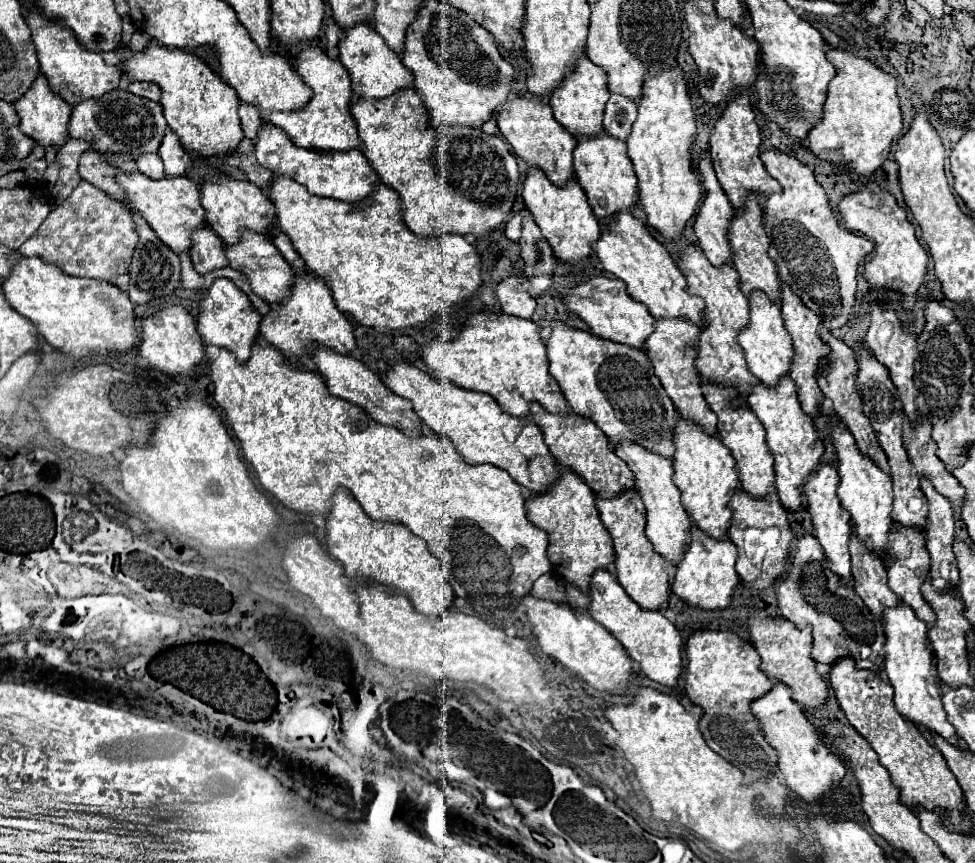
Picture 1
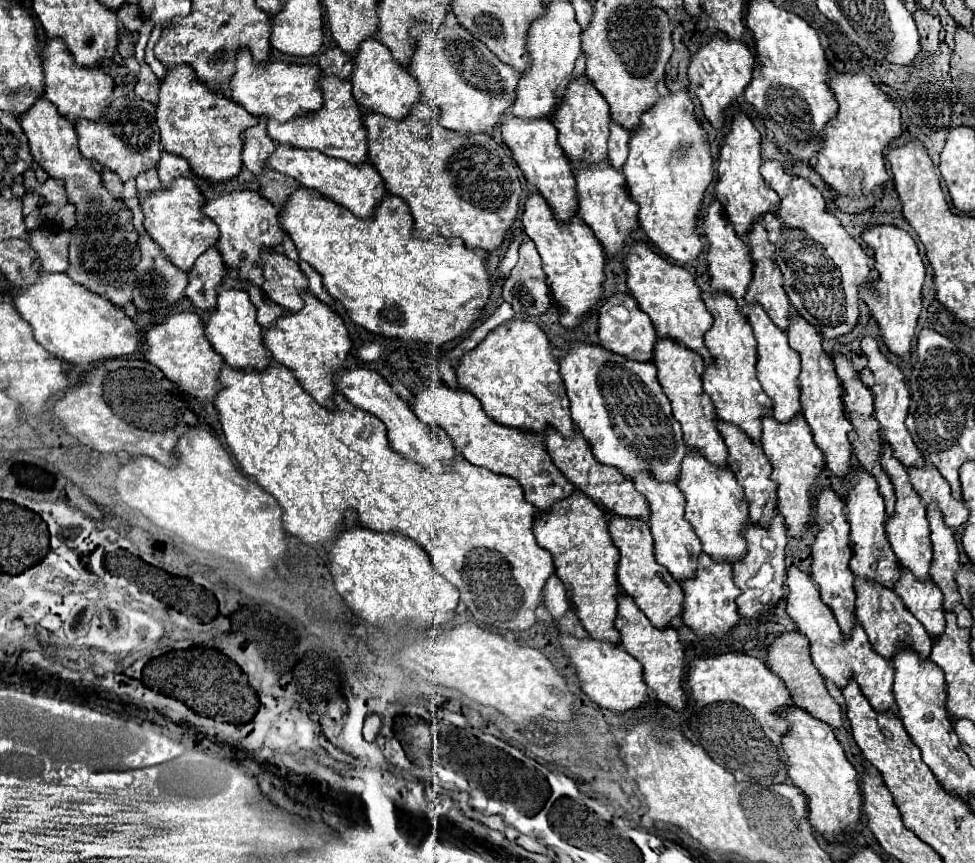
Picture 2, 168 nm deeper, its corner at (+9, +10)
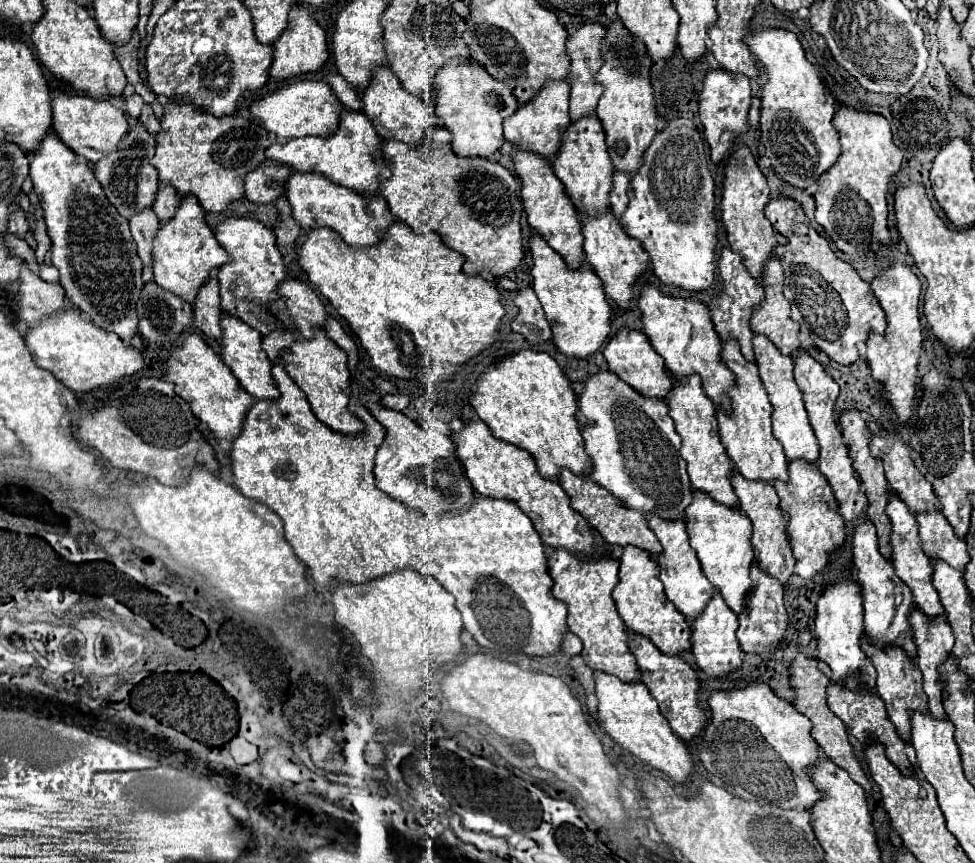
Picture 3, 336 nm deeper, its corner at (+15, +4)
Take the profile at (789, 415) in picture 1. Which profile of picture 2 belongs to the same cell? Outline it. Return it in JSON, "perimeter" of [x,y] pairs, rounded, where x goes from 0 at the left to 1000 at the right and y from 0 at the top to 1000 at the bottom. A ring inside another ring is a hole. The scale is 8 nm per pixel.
{"perimeter":[[[815,480],[809,489],[799,489],[793,482],[783,482],[783,503],[781,517],[793,540],[791,554],[797,559],[797,591],[805,600],[809,621],[822,623],[828,607],[832,605],[832,565],[836,554],[846,542],[844,524],[836,517],[832,496],[828,494],[824,480]]]}

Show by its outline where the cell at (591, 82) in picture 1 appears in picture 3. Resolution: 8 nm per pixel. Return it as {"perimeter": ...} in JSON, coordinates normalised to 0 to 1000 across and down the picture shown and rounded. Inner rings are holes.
{"perimeter":[[[610,134],[596,137],[582,148],[577,158],[577,169],[567,185],[567,199],[577,211],[579,222],[584,225],[594,248],[610,248],[625,241],[625,222],[629,220],[629,190],[623,178],[621,153]]]}

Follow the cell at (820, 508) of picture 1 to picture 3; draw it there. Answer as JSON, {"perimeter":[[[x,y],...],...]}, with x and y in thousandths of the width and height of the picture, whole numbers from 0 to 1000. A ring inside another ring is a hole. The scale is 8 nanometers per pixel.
{"perimeter":[[[863,670],[861,674],[848,679],[838,698],[838,716],[836,716],[836,739],[840,765],[844,765],[852,774],[852,788],[865,790],[871,800],[897,800],[897,774],[891,760],[883,753],[885,737],[885,695],[881,688],[881,679]]]}

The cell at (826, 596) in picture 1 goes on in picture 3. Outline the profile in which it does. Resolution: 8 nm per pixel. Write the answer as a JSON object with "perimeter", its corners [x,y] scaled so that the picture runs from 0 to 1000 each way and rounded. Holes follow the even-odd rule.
{"perimeter":[[[854,790],[854,793],[850,795],[850,800],[848,800],[848,809],[850,809],[850,820],[852,820],[852,825],[854,825],[856,830],[861,830],[861,832],[867,837],[867,841],[871,844],[871,848],[873,848],[885,864],[889,864],[891,860],[906,862],[910,878],[924,892],[924,897],[930,897],[930,899],[936,899],[936,897],[938,897],[938,892],[936,892],[936,888],[934,888],[934,883],[930,881],[930,874],[928,874],[928,860],[920,853],[918,841],[916,841],[916,837],[914,837],[912,830],[910,830],[908,816],[906,816],[906,811],[904,811],[899,804],[889,802],[889,800],[885,800],[885,802],[873,802],[873,800],[869,800],[863,790]]]}

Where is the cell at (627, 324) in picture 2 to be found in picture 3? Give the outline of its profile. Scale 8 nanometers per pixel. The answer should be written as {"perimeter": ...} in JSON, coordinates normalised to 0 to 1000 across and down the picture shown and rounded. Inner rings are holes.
{"perimeter":[[[635,382],[621,401],[621,415],[625,422],[625,429],[631,431],[639,443],[643,443],[647,450],[657,454],[664,461],[678,461],[682,463],[684,457],[690,450],[690,438],[686,436],[678,413],[670,406],[666,392],[659,385],[653,382]]]}

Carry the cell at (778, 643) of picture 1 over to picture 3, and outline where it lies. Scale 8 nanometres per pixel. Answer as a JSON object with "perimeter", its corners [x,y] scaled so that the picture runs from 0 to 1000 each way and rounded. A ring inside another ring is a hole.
{"perimeter":[[[819,758],[817,765],[809,772],[809,779],[811,779],[811,795],[813,795],[815,802],[817,802],[815,820],[822,823],[822,825],[834,837],[834,855],[838,857],[838,862],[842,864],[842,869],[846,871],[846,876],[848,876],[850,881],[854,881],[861,890],[869,892],[869,897],[887,915],[887,920],[893,922],[893,908],[891,908],[891,904],[889,904],[889,899],[887,899],[887,895],[885,895],[885,890],[883,890],[883,885],[881,885],[881,881],[879,881],[879,876],[877,876],[873,862],[871,862],[869,844],[867,844],[867,839],[865,839],[865,837],[850,823],[850,818],[848,818],[846,800],[848,800],[848,795],[852,793],[852,788],[850,788],[846,781],[842,781],[842,776],[838,774],[838,767],[840,767],[840,765],[836,765],[836,762],[828,762],[828,760]]]}

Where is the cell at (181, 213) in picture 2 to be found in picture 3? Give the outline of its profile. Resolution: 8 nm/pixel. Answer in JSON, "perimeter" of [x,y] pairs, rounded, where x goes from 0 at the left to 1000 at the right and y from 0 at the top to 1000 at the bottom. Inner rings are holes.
{"perimeter":[[[188,227],[184,232],[184,243],[179,246],[179,250],[173,257],[165,260],[165,264],[161,267],[157,280],[157,324],[165,334],[198,352],[204,334],[212,324],[216,324],[223,317],[223,313],[233,304],[235,304],[235,294],[221,278],[221,271],[210,257],[210,243],[202,234],[202,229]]]}

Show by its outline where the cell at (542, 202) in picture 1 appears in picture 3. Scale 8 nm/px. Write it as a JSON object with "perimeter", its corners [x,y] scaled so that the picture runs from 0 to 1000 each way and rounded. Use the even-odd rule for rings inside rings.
{"perimeter":[[[547,269],[545,273],[547,294],[547,336],[559,359],[559,368],[567,382],[567,396],[571,406],[586,415],[608,413],[627,387],[627,355],[621,345],[618,329],[604,306],[596,306],[594,313],[582,311],[579,301],[563,287],[563,283]]]}

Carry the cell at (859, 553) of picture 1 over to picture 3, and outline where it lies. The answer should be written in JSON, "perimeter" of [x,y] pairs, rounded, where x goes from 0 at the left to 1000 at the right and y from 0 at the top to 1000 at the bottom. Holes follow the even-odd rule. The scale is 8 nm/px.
{"perimeter":[[[887,737],[883,742],[883,751],[889,756],[889,760],[893,762],[893,767],[899,776],[899,804],[906,809],[906,813],[910,818],[912,834],[918,839],[920,851],[928,860],[932,860],[932,825],[936,825],[936,820],[945,820],[945,825],[953,825],[951,806],[949,806],[947,795],[945,795],[943,774],[936,769],[936,765],[928,756],[924,756],[924,751],[912,749],[910,753],[899,753],[893,746],[889,746]]]}

